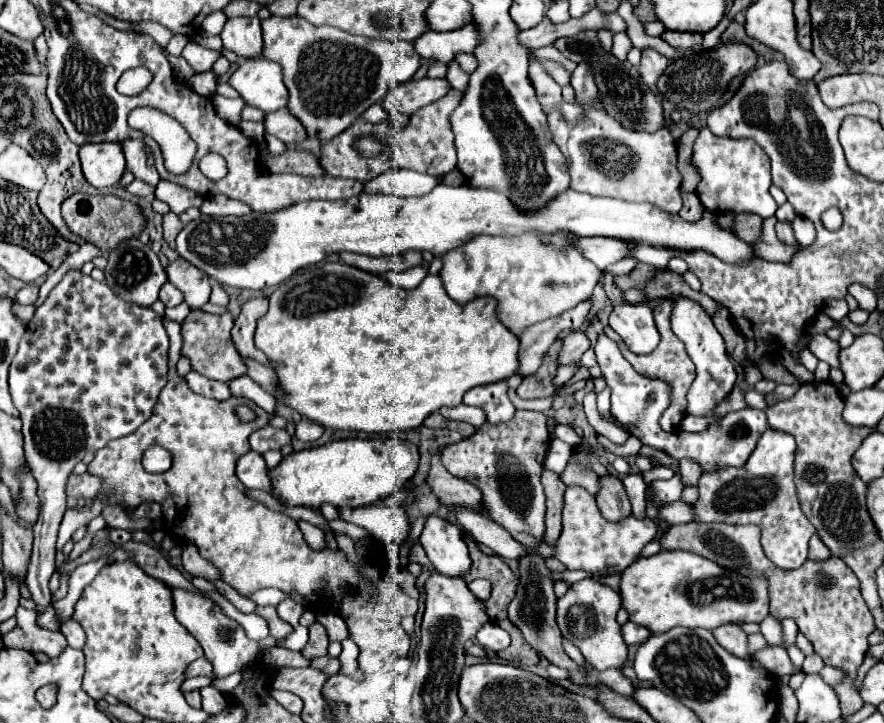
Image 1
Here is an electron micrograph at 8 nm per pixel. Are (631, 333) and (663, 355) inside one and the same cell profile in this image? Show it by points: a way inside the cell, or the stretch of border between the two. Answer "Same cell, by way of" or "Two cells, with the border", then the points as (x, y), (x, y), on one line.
Two cells, with the border (609, 325), (622, 337), (622, 340), (632, 352), (641, 355), (650, 354), (650, 352), (653, 352), (658, 347), (661, 340), (652, 306)

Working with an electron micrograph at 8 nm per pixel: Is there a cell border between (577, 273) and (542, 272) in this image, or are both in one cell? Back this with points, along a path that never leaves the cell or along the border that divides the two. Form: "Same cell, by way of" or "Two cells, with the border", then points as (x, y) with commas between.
Same cell, by way of (560, 275)

